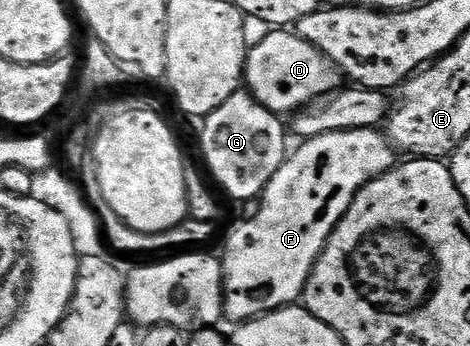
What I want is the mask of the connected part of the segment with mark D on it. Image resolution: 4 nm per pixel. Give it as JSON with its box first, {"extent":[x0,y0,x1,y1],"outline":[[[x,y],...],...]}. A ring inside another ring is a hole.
{"extent":[243,28,339,116],"outline":[[[289,28],[270,29],[267,40],[255,44],[245,56],[243,82],[248,93],[252,94],[255,100],[259,100],[259,104],[263,104],[270,112],[278,116],[292,115],[311,100],[338,89],[337,78],[339,79],[339,71],[333,61],[323,52],[319,52],[319,48],[315,48],[315,44],[307,44],[307,40],[303,40]]]}

